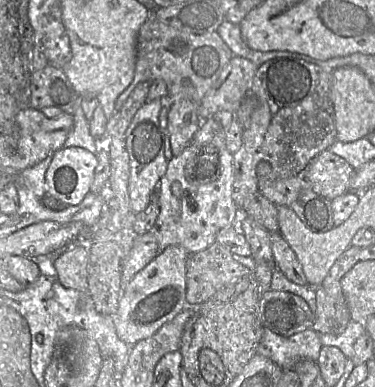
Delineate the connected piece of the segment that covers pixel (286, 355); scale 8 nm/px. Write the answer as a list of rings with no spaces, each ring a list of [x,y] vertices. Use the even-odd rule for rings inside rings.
[[[264,328],[257,353],[269,358],[285,371],[291,370],[303,359],[317,362],[322,347],[320,334],[314,330],[285,337]]]

